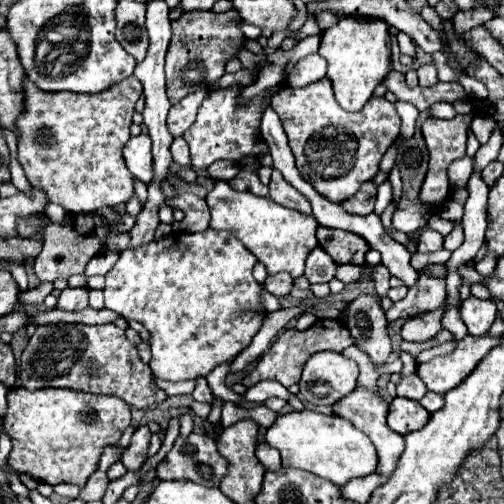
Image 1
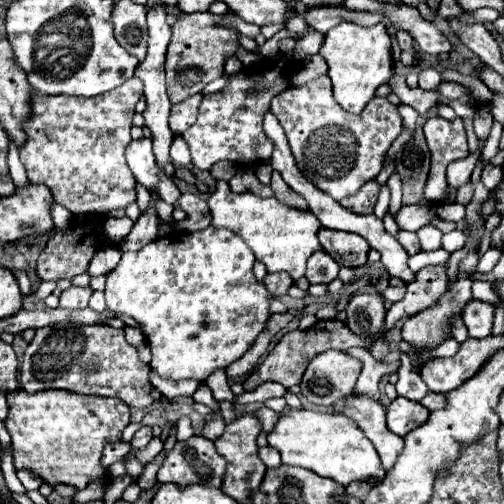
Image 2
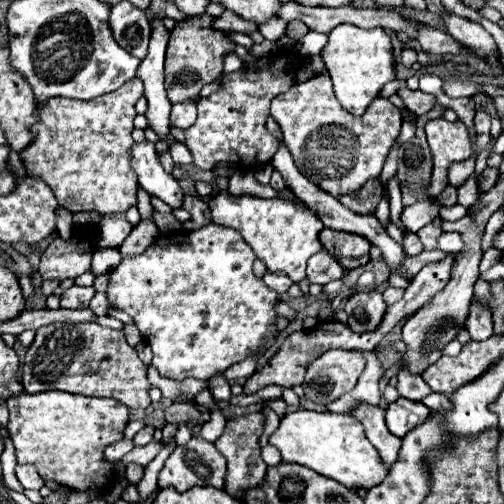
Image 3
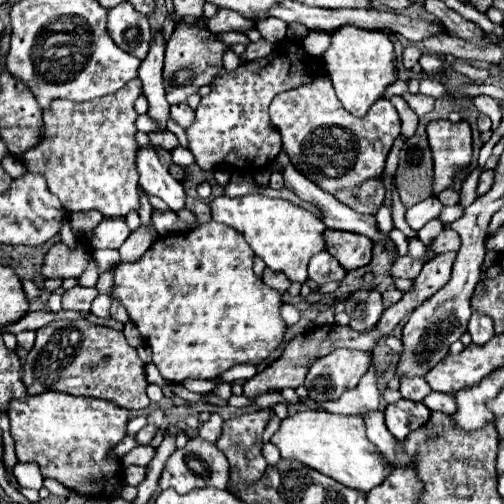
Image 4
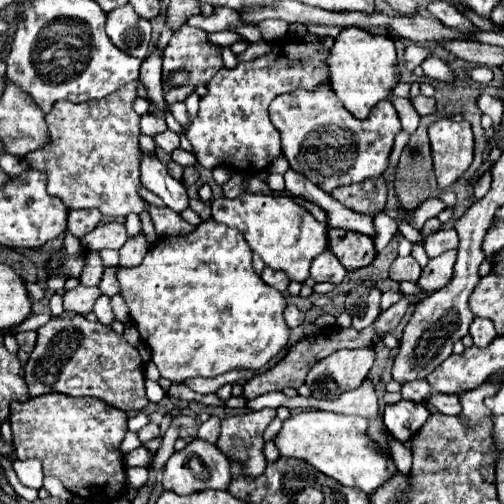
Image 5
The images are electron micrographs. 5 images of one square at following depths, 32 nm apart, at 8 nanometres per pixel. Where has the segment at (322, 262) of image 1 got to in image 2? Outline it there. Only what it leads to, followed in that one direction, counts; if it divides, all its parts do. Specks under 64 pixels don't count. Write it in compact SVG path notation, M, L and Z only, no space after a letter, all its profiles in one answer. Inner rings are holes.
M316 250L308 258L308 268L306 268L306 278L310 284L328 284L338 276L338 264L336 260L326 254L324 250Z

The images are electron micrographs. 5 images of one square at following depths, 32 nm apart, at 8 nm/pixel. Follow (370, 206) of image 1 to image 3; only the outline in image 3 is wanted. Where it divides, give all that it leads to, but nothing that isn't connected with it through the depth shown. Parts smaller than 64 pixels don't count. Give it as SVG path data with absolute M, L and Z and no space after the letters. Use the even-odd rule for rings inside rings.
M368 180L358 192L342 196L340 202L356 214L374 214L376 204L380 202L382 190L384 190L384 186L378 180Z

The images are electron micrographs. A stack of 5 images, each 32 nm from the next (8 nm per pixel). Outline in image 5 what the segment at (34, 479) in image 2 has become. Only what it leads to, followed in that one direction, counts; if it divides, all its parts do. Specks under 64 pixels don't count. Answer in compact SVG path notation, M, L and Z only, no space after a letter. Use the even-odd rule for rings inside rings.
M14 460L12 464L18 480L24 484L24 486L30 486L30 488L36 488L40 490L42 488L42 466L38 460Z

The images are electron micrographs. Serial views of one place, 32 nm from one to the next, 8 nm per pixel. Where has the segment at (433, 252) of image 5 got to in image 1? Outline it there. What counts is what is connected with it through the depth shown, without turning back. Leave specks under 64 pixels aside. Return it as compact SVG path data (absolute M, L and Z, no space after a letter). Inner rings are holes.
M454 222L454 230L444 238L444 248L446 250L456 250L464 240L464 234L462 234L462 224L460 222Z

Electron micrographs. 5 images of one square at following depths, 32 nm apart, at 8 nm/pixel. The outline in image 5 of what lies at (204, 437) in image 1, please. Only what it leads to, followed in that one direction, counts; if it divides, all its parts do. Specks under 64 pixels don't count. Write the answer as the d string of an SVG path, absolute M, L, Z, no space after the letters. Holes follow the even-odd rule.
M192 440L186 444L184 450L178 450L170 456L170 460L164 466L164 476L162 476L162 486L166 490L174 490L176 494L190 494L196 490L228 490L230 484L230 462L228 458L210 442L206 440Z

